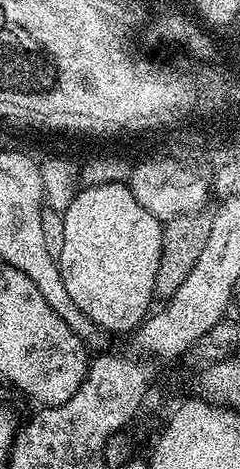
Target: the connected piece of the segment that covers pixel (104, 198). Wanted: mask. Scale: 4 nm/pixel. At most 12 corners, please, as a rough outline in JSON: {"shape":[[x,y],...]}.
{"shape":[[125,183],[64,211],[71,301],[107,332],[155,303],[162,220]]}

